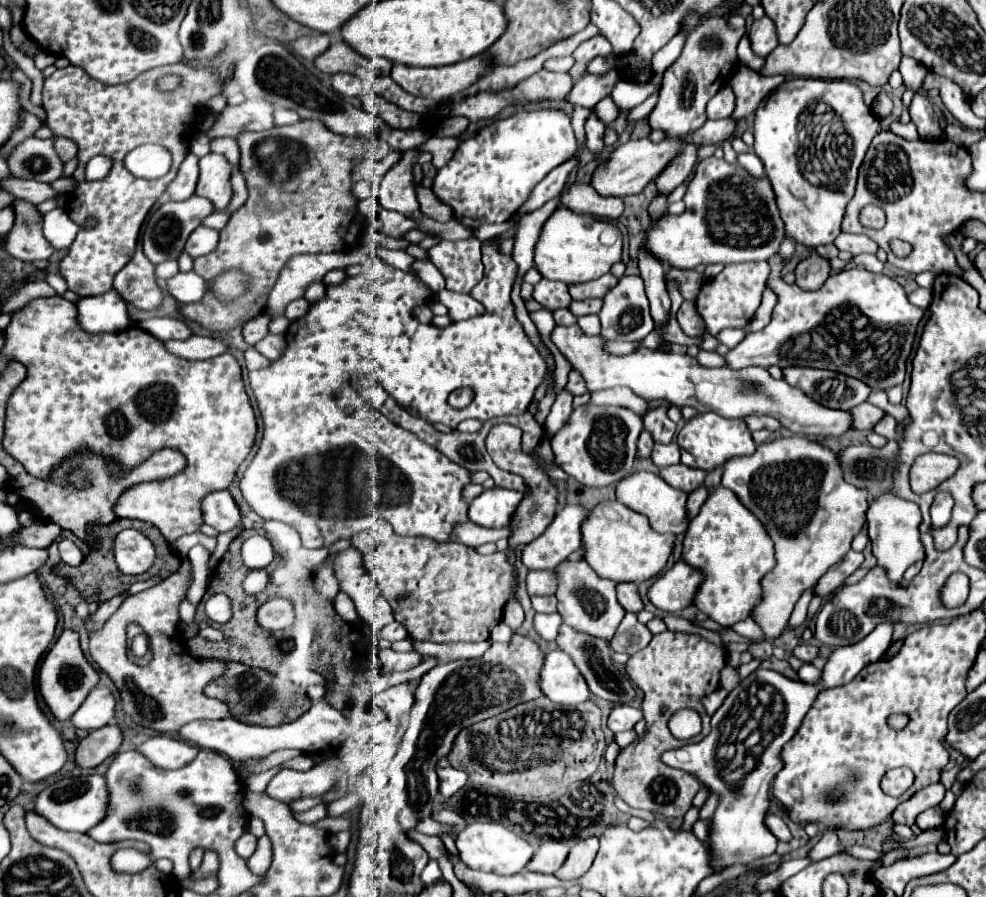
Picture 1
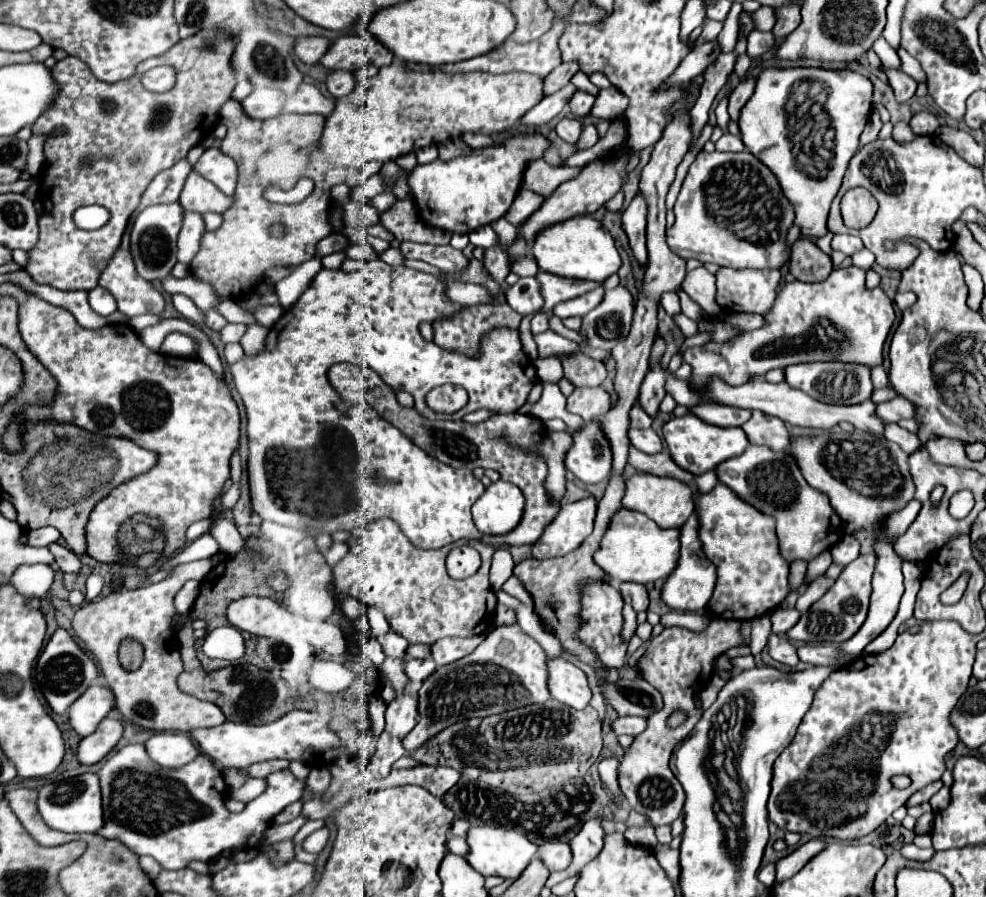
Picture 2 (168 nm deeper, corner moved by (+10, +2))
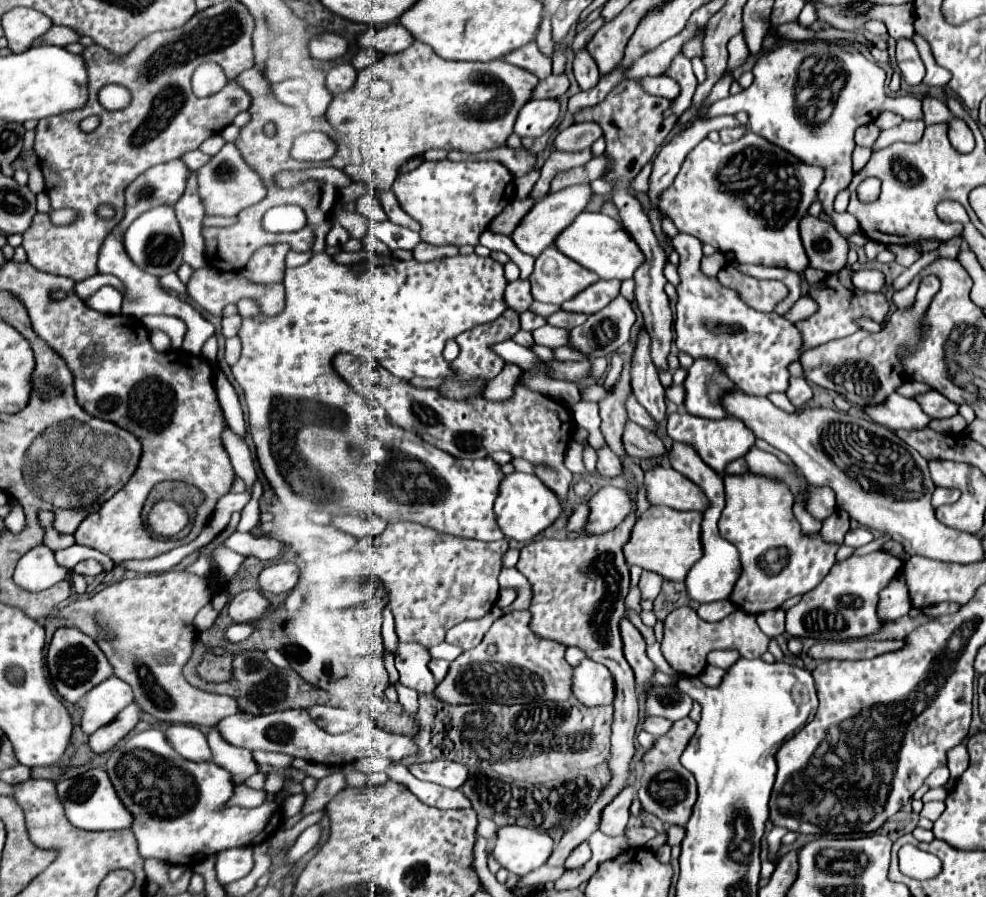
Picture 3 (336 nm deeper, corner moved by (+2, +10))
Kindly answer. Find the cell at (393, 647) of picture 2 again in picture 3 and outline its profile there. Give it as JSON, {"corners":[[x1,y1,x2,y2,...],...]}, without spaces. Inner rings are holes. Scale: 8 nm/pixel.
{"corners":[[399,642,395,650,395,668,399,670,399,682,419,694,431,694,435,690,433,674,427,668,431,660,429,652,421,644]]}

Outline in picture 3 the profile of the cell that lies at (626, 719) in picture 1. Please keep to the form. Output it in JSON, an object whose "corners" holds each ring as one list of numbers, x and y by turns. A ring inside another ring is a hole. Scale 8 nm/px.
{"corners":[[647,716,645,722,643,722,643,730,649,732,649,734,653,734,653,736,665,734,669,726,671,726,671,722,665,720,665,718,659,718,659,716]]}

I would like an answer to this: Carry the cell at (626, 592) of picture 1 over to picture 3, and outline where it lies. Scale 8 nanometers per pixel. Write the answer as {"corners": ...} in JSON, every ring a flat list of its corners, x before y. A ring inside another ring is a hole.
{"corners":[[643,572,641,580,639,580,639,590,641,590,641,598,643,600,655,600,661,592,661,584,663,578,659,574,653,572]]}

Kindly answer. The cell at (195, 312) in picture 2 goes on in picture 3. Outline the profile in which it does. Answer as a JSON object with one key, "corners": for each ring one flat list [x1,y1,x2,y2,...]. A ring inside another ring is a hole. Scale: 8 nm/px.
{"corners":[[175,272,166,274,159,279,159,284,166,290,174,291,178,294,186,294,187,287,178,278]]}

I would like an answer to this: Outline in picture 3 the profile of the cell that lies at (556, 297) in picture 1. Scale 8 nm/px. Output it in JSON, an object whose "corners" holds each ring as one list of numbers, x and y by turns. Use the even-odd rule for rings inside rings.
{"corners":[[519,278,515,282,509,282,507,290,505,290,505,302,509,308,515,308,517,312,525,312,533,304,529,280]]}

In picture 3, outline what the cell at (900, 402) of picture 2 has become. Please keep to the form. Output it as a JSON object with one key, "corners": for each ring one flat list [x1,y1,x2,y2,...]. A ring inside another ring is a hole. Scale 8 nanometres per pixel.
{"corners":[[927,390,923,394,917,394,915,400,921,406,921,410,931,418,949,418,949,416,957,414,957,404,949,402,945,396,941,396,935,390]]}

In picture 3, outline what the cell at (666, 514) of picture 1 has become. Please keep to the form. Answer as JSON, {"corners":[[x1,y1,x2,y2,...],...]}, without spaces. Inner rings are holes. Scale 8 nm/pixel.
{"corners":[[655,466,647,470,643,486,651,504,663,504,681,512,703,512,709,504,701,488,671,466]]}

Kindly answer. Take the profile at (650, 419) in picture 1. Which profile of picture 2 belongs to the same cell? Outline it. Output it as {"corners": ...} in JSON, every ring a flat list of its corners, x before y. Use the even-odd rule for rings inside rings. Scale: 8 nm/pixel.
{"corners":[[657,334,655,336,655,342,653,342,653,348,651,348,651,358,649,358,649,372,641,384,641,392,639,392,639,400,641,400,641,406,645,408,645,412,649,416,655,418,657,410,659,410,659,404,661,404,661,398,665,396,665,370,661,368,661,356,665,352,665,340]]}

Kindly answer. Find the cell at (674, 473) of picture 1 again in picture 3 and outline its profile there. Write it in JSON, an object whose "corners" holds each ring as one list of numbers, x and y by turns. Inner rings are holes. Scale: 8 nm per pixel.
{"corners":[[637,424,625,426,625,450,633,458,667,458,669,450,665,444,653,434,645,432,645,428,639,428]]}

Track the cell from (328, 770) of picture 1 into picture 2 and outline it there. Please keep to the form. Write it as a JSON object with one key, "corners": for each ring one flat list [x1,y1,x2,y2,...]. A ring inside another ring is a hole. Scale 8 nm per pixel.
{"corners":[[129,744,121,750,115,750,105,760,103,768,99,770,101,778,101,792,103,792,103,810,105,810,105,826,97,832,105,838,115,838,123,842,131,852,137,856,151,856,155,858,165,870,179,870,185,868,193,860,211,862,213,858,221,856,225,850,245,850,261,842,263,832,269,828,271,820,289,804,301,800,301,794,305,790,305,782,297,780,289,770,273,772,266,778,268,784,266,790,252,801,252,810,245,810,241,814,233,814,223,804,223,794,227,790,221,772,211,764,209,758,199,754,193,762,185,764,177,770,167,770,153,760,149,760,149,754,145,752,143,744]]}

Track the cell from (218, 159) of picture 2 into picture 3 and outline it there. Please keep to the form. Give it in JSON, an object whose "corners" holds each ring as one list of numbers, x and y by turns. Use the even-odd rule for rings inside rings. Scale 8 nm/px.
{"corners":[[193,150,193,152,187,152,185,156,181,156,181,160,187,164,187,168,189,168,191,172,195,172,195,170,199,170,201,166,205,166,205,164,211,160,211,156,203,154,201,150]]}

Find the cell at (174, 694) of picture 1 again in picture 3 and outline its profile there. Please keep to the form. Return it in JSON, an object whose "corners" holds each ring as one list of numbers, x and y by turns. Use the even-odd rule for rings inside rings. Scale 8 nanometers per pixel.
{"corners":[[169,570,115,582,95,596,81,598,55,612,97,642,111,662,115,676,133,688,135,704,143,712,161,722,213,728,221,718,237,712,237,702,231,696,193,688,181,674,197,634,193,618,207,602,209,586,205,580,185,570]]}

